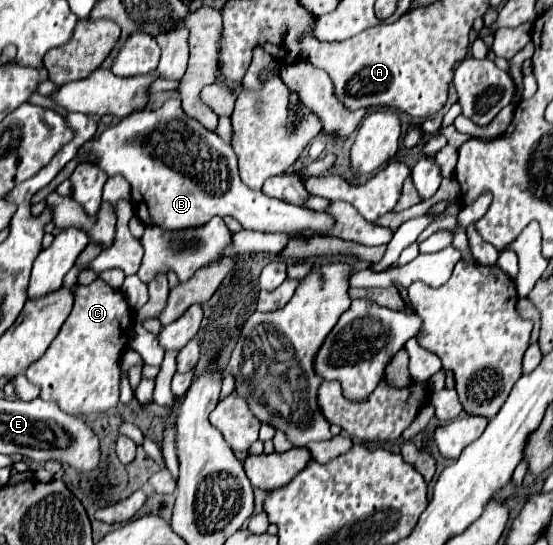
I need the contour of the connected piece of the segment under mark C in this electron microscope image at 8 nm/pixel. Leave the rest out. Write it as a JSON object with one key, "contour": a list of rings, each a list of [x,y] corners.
{"contour":[[[101,279],[93,281],[91,285],[75,285],[75,305],[69,313],[67,321],[63,323],[59,335],[53,339],[45,355],[35,361],[27,371],[27,379],[41,387],[41,399],[43,401],[55,401],[65,413],[95,413],[105,409],[115,409],[119,401],[119,361],[123,355],[123,349],[127,345],[127,333],[129,333],[129,307],[123,299],[123,295],[115,289],[109,289]]]}

